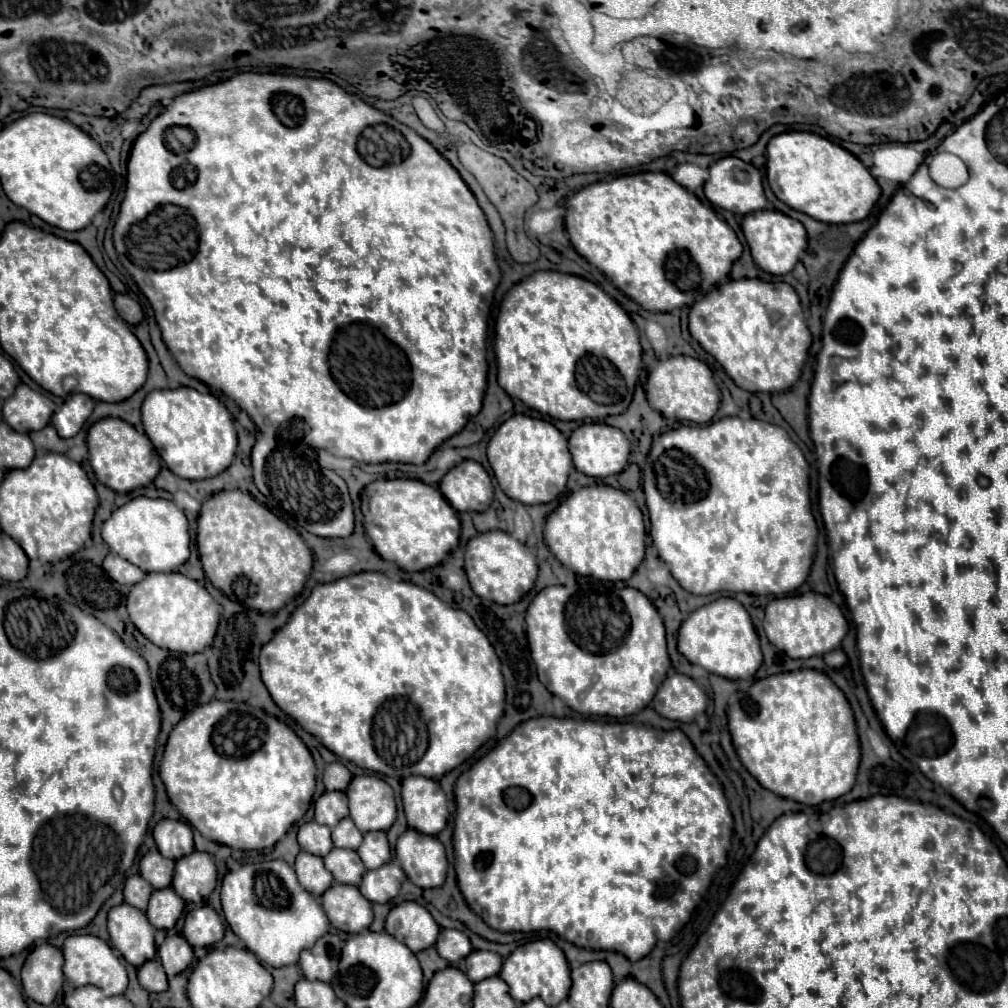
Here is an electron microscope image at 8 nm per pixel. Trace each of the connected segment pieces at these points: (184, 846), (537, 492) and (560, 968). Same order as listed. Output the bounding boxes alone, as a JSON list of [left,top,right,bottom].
[[153,819,195,861],[487,415,571,505],[499,939,571,1007]]

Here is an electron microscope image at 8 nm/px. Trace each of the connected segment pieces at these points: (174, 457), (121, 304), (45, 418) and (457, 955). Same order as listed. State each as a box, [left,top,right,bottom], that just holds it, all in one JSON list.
[[141,387,237,479],[115,295,143,325],[3,383,55,433],[435,929,473,963]]

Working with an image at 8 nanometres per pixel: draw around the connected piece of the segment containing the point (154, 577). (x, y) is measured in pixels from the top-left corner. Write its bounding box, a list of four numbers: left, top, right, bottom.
[127,573,219,653]

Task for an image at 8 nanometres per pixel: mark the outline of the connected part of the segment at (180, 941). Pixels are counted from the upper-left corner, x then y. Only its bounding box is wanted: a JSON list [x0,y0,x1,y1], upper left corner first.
[159,935,193,977]

